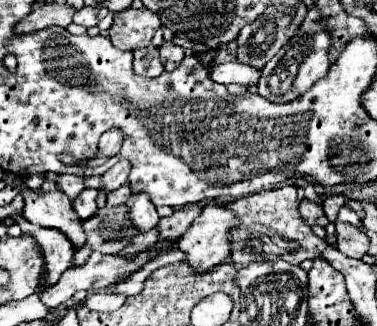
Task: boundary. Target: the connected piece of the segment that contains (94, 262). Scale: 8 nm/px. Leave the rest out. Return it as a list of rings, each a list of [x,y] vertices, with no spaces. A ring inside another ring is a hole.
[[[158,241],[154,247],[146,249],[146,251],[140,251],[138,255],[134,255],[132,259],[128,257],[120,257],[120,255],[102,255],[102,253],[92,253],[88,257],[88,261],[84,265],[74,265],[70,269],[66,269],[60,277],[60,281],[56,281],[52,287],[48,287],[44,293],[42,293],[42,301],[44,305],[48,305],[50,309],[56,309],[60,303],[68,301],[76,291],[80,289],[98,289],[98,287],[110,287],[126,277],[130,277],[136,269],[140,269],[142,265],[146,265],[148,261],[156,259],[158,253],[166,253],[166,251],[172,251],[172,249],[178,249],[178,245],[174,241]],[[156,251],[156,255],[154,255]]]

